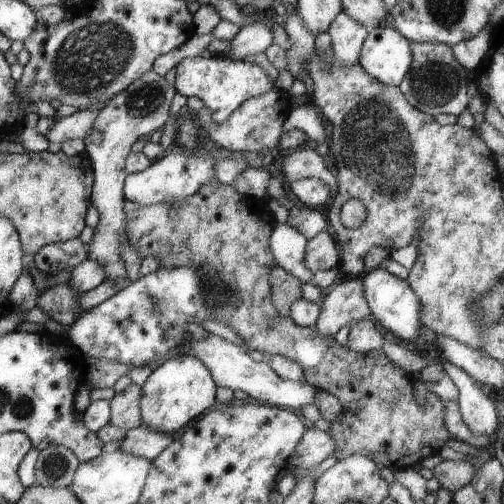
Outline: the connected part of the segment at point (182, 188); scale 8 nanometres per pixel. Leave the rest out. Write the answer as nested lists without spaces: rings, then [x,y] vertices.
[[[169,149],[160,160],[137,174],[128,174],[124,185],[125,200],[149,206],[157,203],[171,203],[172,201],[182,201],[198,193],[202,186],[208,182],[216,181],[215,165],[217,160],[212,155],[195,156],[186,154],[179,149]]]

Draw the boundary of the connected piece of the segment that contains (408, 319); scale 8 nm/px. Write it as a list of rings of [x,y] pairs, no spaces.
[[[385,266],[366,270],[361,275],[361,282],[365,288],[365,299],[368,300],[369,310],[374,320],[386,328],[388,332],[404,340],[414,342],[420,335],[422,327],[422,313],[425,308],[422,300],[408,282],[386,272]]]

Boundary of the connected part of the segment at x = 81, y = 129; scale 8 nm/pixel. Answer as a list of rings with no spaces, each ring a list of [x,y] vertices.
[[[85,109],[75,111],[71,116],[62,117],[56,120],[54,126],[50,128],[47,134],[47,140],[50,145],[56,142],[61,144],[68,140],[84,139],[86,134],[90,134],[92,124],[98,118],[97,109]]]

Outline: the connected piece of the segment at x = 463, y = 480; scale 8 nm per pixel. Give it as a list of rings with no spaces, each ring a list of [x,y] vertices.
[[[444,460],[432,470],[434,477],[440,483],[440,488],[446,488],[452,493],[469,485],[477,471],[470,462]]]

